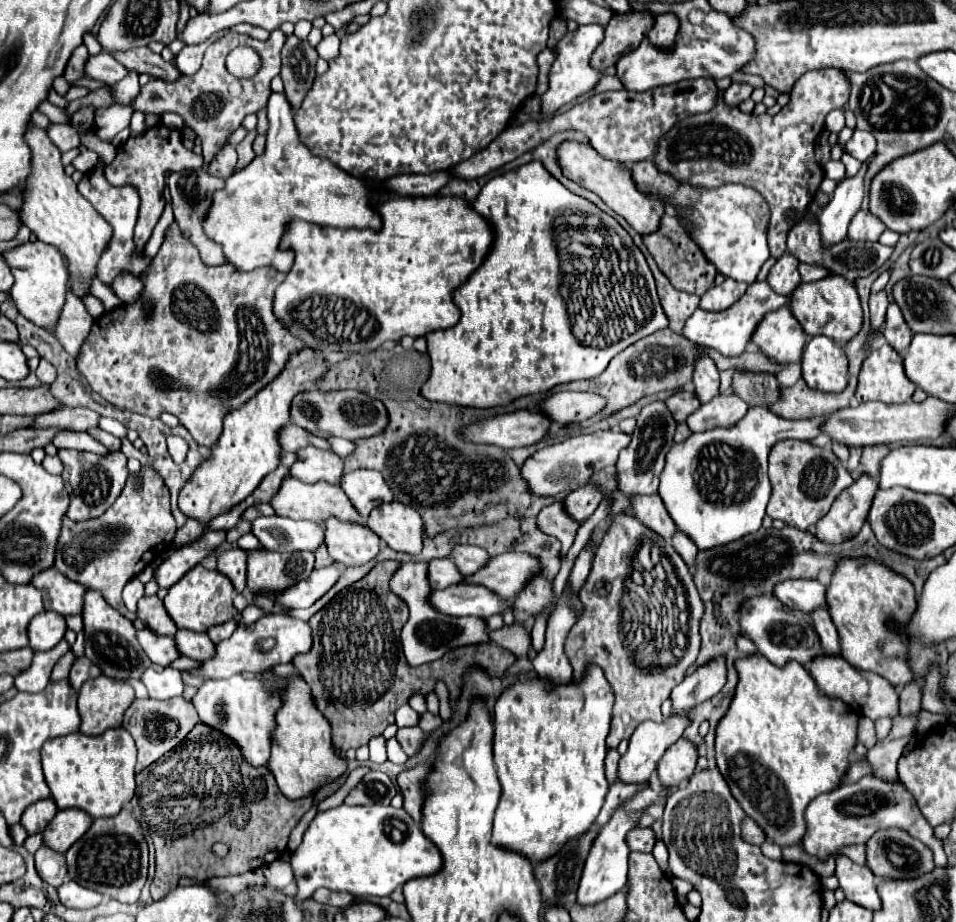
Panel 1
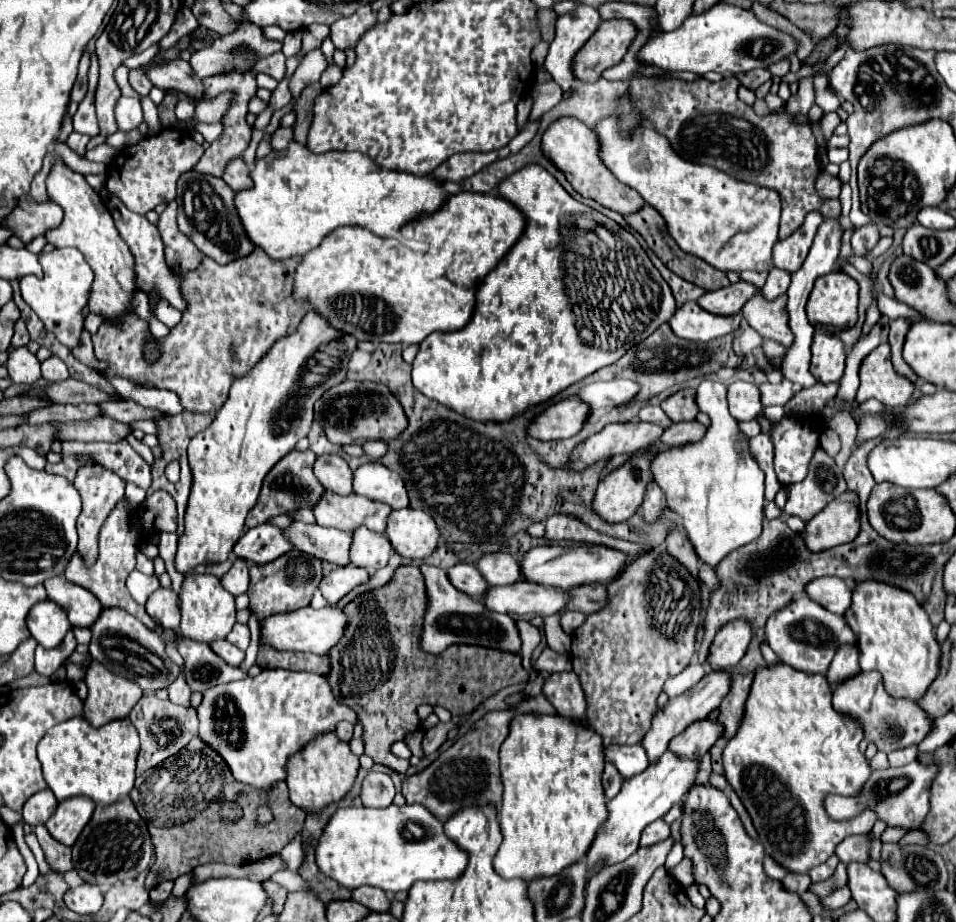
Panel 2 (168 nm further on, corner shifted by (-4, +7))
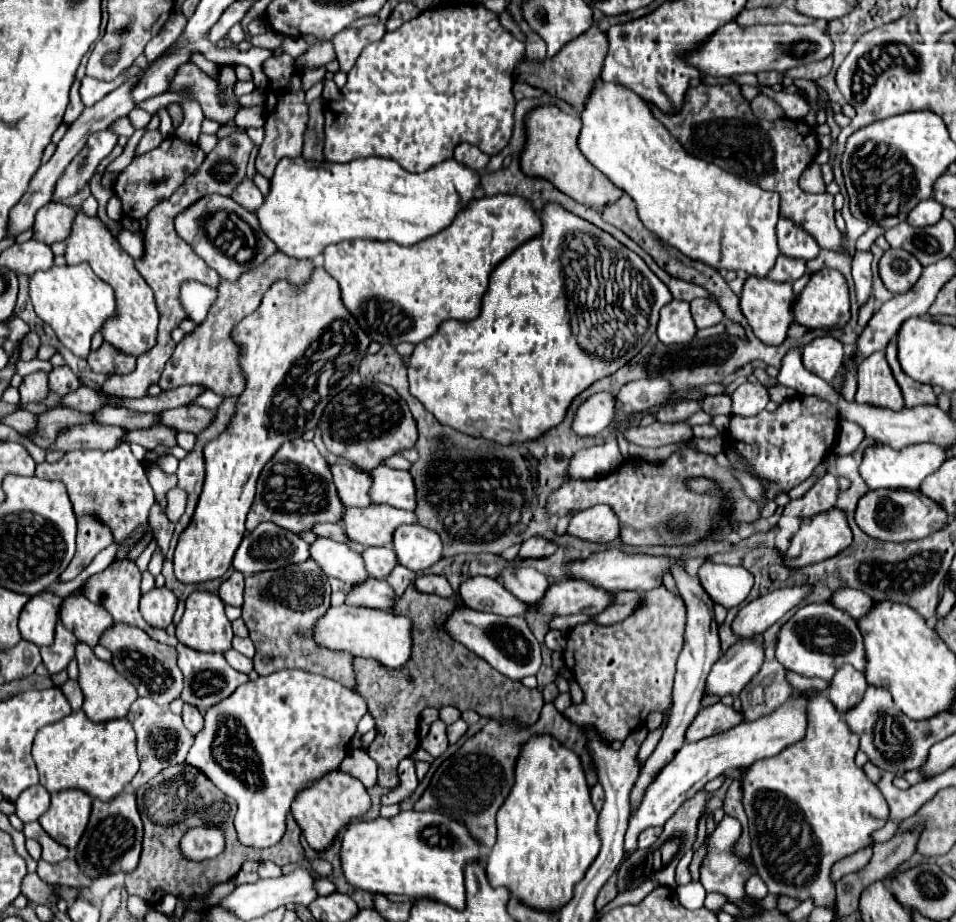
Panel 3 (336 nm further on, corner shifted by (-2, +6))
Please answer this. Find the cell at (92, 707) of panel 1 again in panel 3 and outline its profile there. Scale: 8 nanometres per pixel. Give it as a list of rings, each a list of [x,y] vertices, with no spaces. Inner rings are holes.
[[[78,642],[75,649],[75,657],[79,662],[79,686],[85,694],[83,712],[89,716],[91,722],[107,722],[115,718],[125,718],[129,706],[137,700],[137,690],[129,680],[125,680],[111,662],[103,662],[95,658],[92,648],[85,642]]]

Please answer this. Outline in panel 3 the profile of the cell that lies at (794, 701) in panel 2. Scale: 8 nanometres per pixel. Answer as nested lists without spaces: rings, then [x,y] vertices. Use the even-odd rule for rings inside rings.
[[[819,690],[809,692],[807,696],[807,730],[805,736],[789,744],[785,750],[771,758],[757,760],[755,764],[743,768],[741,792],[743,806],[749,818],[751,832],[751,856],[755,870],[761,874],[769,892],[795,896],[799,900],[813,898],[815,906],[833,906],[835,904],[835,886],[831,884],[829,870],[831,866],[871,844],[871,832],[883,828],[889,816],[887,802],[879,788],[867,778],[863,768],[855,764],[855,752],[859,750],[857,736],[849,732],[845,718],[833,702],[823,696]]]

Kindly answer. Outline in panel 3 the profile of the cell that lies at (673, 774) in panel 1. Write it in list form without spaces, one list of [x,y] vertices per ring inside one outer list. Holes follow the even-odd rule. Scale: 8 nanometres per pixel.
[[[719,702],[719,704],[713,704],[713,706],[701,708],[697,712],[693,724],[685,732],[685,740],[697,742],[697,740],[715,736],[719,732],[725,732],[725,730],[737,726],[739,722],[743,722],[743,716],[737,714],[731,706],[723,706]]]

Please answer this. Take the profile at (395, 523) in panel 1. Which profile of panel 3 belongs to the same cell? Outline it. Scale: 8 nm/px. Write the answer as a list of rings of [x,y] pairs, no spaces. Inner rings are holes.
[[[403,524],[393,534],[393,548],[403,564],[409,570],[425,570],[433,566],[441,554],[441,538],[437,532],[421,524]]]

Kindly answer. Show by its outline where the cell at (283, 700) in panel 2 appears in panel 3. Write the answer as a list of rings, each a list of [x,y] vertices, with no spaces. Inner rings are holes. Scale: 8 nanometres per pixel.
[[[305,670],[273,672],[241,684],[229,698],[207,708],[203,730],[197,734],[185,762],[203,770],[221,792],[237,802],[235,828],[239,842],[253,848],[269,848],[285,832],[285,814],[295,794],[325,776],[325,772],[339,768],[357,730],[357,722],[365,712],[367,706],[361,702],[361,696],[331,678]]]

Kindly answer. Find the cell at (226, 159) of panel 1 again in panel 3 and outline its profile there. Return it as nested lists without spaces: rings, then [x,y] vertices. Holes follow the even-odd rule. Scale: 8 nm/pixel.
[[[245,178],[231,194],[233,200],[237,200],[241,206],[245,206],[249,212],[253,212],[253,208],[259,208],[261,206],[261,200],[263,200],[263,194],[261,190],[253,184],[251,178]]]

